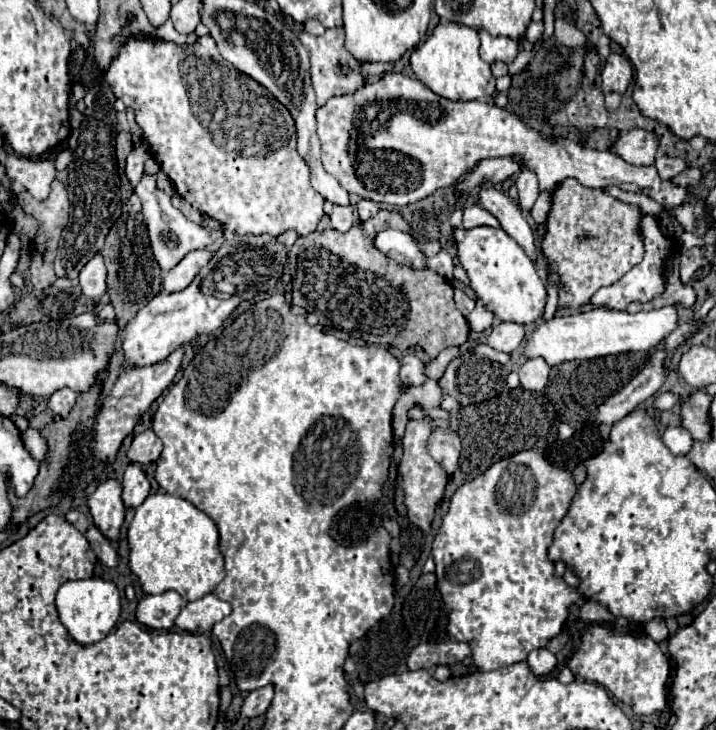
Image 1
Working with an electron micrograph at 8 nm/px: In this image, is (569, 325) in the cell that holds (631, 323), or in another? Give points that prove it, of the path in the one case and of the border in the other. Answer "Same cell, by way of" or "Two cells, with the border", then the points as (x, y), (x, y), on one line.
Same cell, by way of (601, 325)

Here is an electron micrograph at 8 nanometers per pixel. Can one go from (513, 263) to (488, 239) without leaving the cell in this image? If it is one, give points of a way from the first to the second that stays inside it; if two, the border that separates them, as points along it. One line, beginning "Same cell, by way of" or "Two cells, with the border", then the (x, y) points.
Same cell, by way of (495, 255)

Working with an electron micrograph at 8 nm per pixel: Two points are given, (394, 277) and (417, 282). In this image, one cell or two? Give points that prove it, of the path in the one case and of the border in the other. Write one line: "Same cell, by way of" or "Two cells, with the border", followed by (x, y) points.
Same cell, by way of (405, 273)

